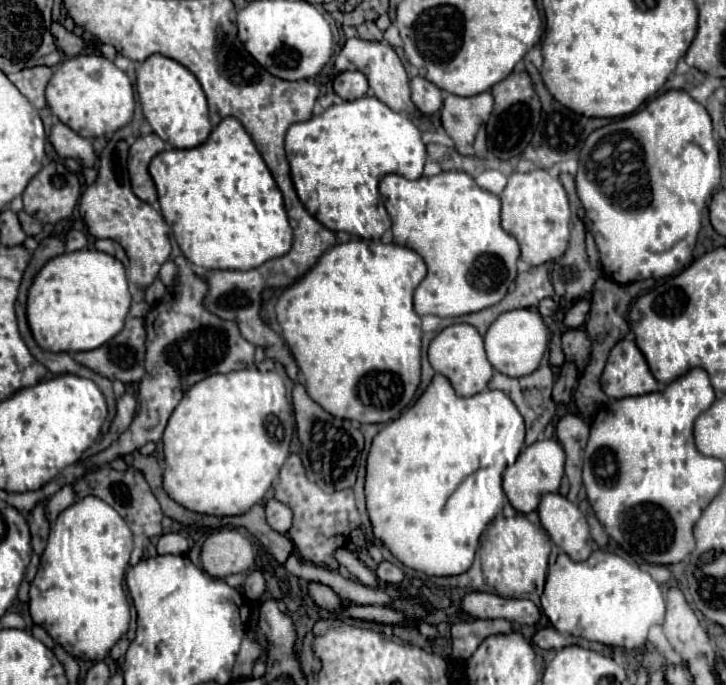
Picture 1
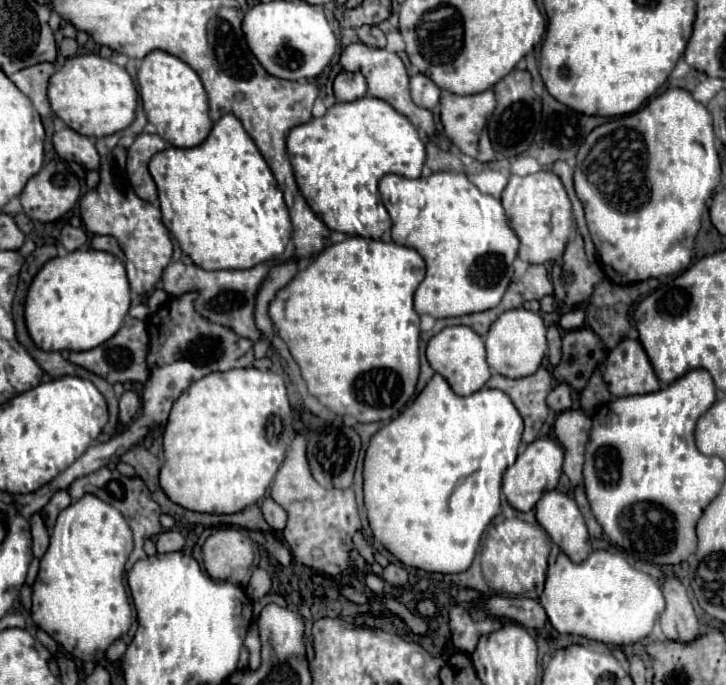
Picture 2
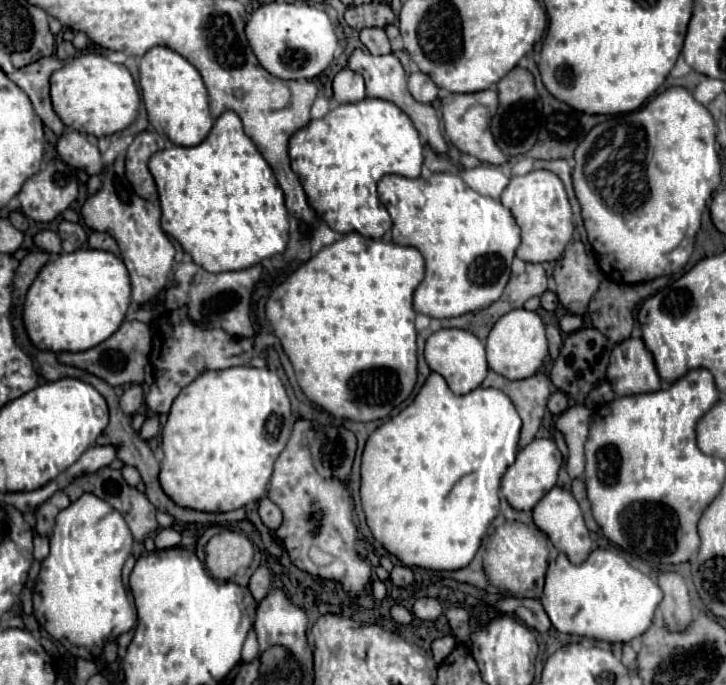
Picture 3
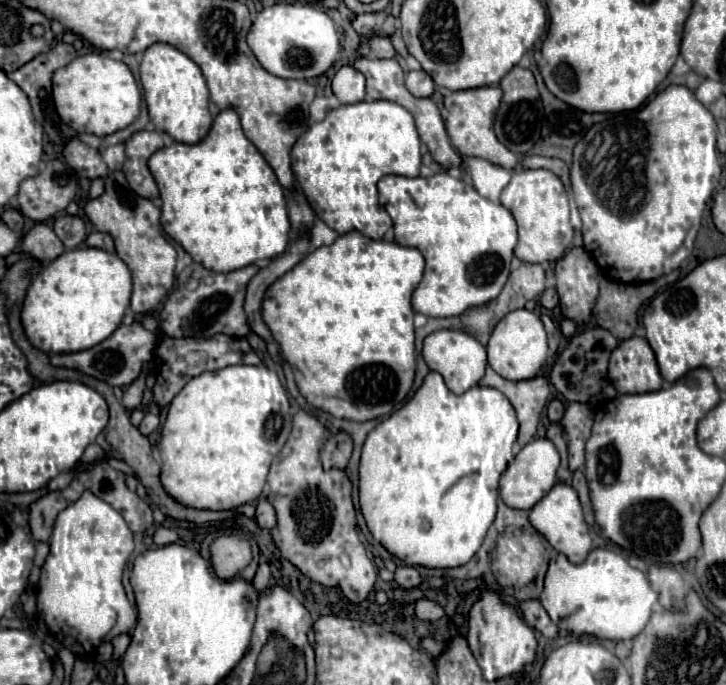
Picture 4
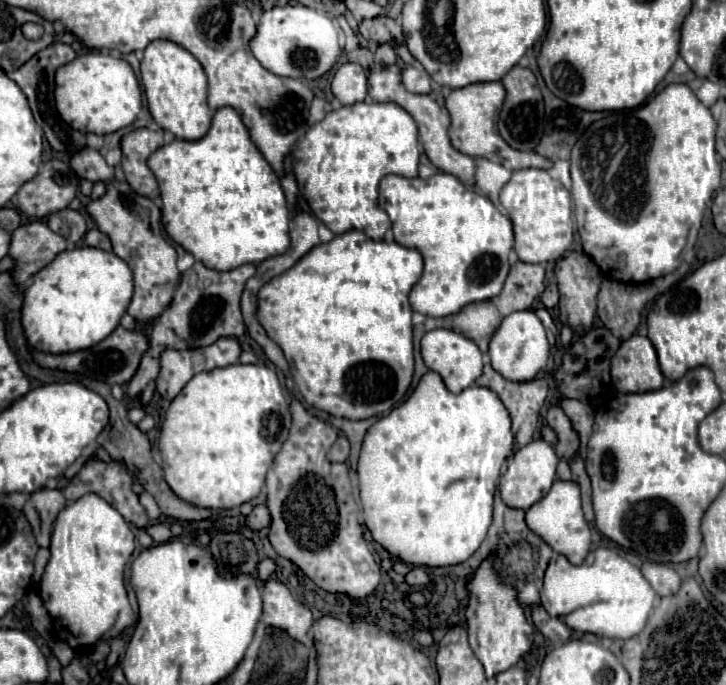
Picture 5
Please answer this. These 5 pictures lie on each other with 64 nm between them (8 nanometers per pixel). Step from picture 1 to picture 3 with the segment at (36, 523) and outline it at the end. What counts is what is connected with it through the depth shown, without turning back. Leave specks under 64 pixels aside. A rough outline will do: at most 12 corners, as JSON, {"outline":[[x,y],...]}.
{"outline":[[34,534],[34,558],[48,556],[48,538]]}

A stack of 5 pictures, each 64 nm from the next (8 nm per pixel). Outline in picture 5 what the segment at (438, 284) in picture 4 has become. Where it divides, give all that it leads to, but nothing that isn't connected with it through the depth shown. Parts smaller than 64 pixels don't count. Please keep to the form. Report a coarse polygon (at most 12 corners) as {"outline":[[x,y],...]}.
{"outline":[[388,174],[378,202],[418,250],[424,316],[500,294],[512,220],[456,176]]}

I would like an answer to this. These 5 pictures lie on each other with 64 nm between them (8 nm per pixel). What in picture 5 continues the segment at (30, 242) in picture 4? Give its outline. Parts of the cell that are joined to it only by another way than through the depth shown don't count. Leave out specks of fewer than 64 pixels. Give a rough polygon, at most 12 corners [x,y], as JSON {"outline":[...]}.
{"outline":[[40,220],[14,230],[18,288],[64,252],[66,240]]}

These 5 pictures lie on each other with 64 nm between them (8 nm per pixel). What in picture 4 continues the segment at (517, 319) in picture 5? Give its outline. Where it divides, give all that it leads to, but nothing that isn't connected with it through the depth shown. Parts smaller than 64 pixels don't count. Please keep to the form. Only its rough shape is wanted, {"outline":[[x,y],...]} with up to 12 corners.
{"outline":[[540,316],[496,324],[488,364],[506,380],[534,378],[548,358]]}

